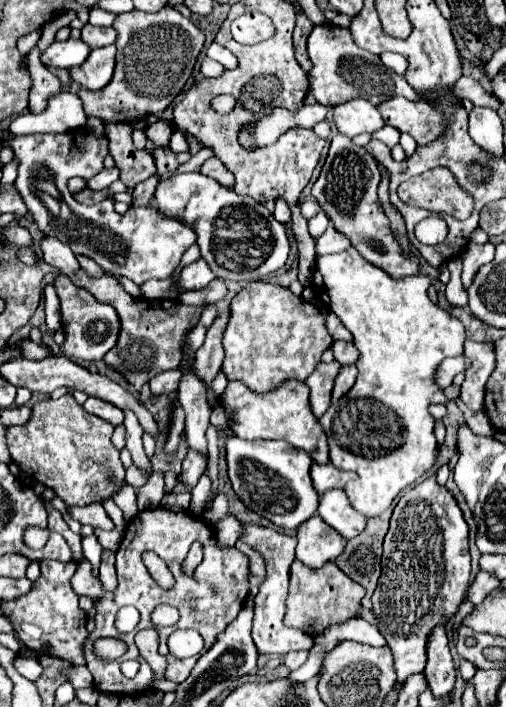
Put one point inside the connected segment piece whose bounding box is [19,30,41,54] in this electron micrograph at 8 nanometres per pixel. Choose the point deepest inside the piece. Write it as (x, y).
(26, 43)

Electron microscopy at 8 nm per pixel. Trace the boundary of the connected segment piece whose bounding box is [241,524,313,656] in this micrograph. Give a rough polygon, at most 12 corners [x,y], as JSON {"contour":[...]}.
{"contour":[[245,524],[267,578],[255,596],[259,656],[311,650],[313,638],[283,624],[295,536]]}

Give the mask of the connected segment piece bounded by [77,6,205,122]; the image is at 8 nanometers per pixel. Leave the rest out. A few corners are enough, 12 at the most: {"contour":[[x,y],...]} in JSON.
{"contour":[[179,10],[119,14],[115,74],[85,114],[161,114],[205,34]]}

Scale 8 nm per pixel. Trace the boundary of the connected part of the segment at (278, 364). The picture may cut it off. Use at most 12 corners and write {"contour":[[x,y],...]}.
{"contour":[[249,282],[221,370],[251,392],[303,382],[331,344],[317,306]]}

